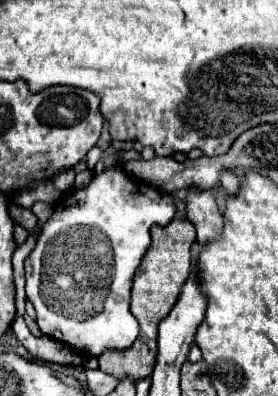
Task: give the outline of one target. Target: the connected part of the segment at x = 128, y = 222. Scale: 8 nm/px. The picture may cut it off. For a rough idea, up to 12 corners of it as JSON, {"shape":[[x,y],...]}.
{"shape":[[111,165],[25,259],[43,335],[99,357],[171,195]]}

